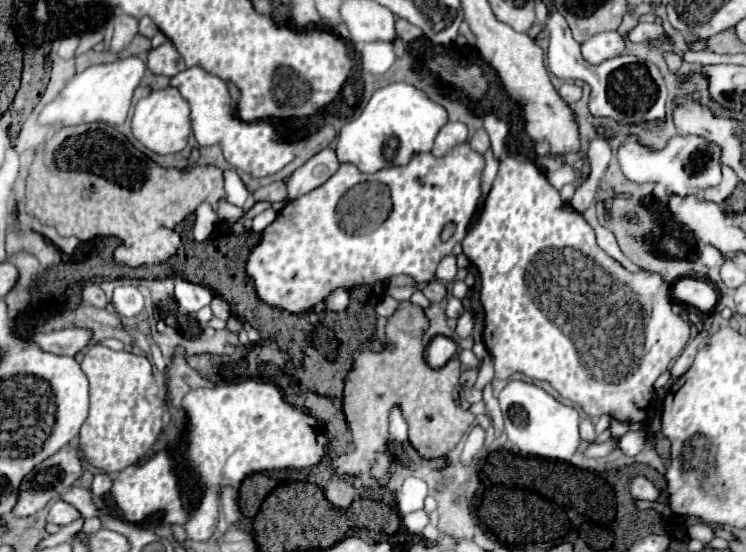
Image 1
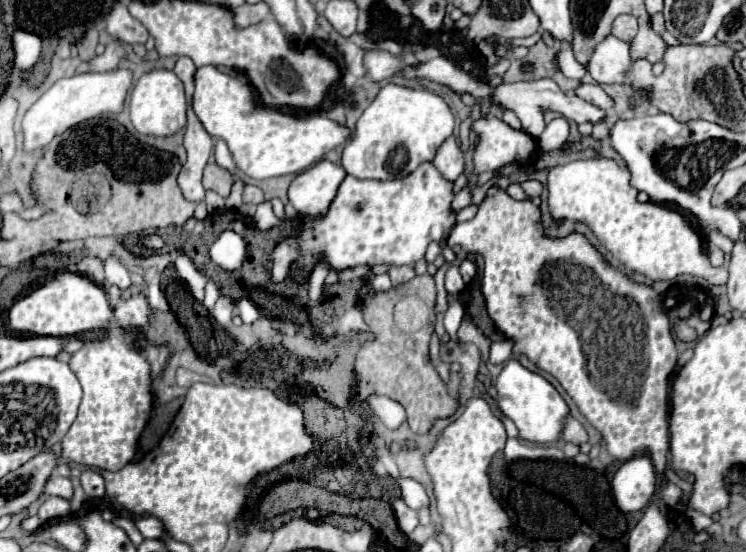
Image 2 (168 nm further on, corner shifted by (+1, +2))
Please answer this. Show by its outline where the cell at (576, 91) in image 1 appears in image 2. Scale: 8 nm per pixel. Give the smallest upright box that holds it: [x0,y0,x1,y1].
[575,84,613,112]

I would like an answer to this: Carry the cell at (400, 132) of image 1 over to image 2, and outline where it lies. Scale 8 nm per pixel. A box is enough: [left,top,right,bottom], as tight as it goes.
[343,84,453,180]

